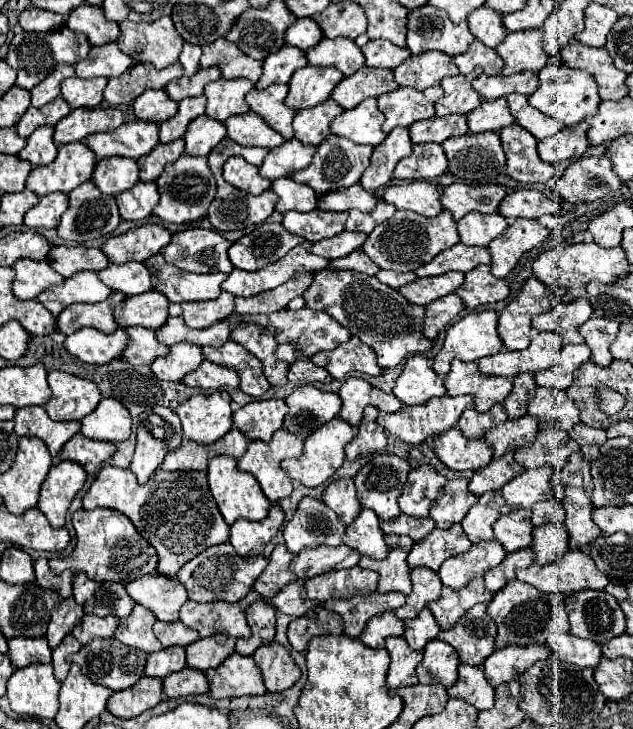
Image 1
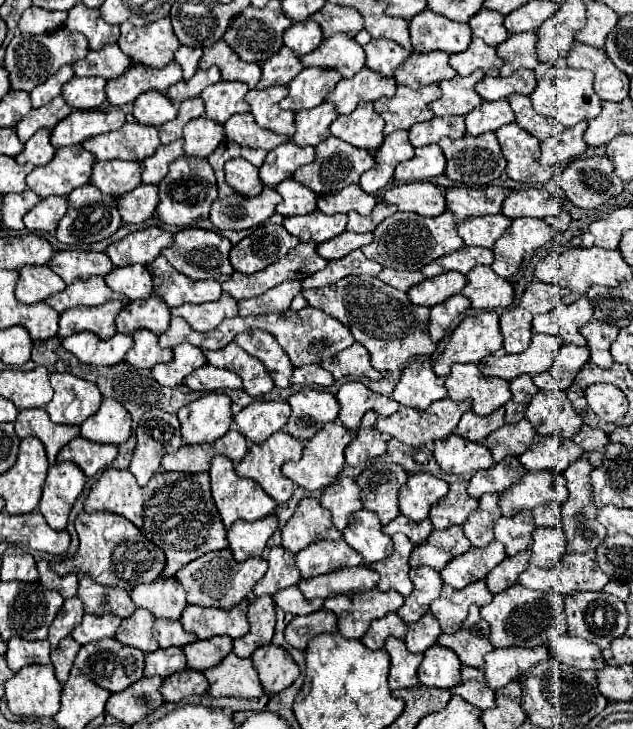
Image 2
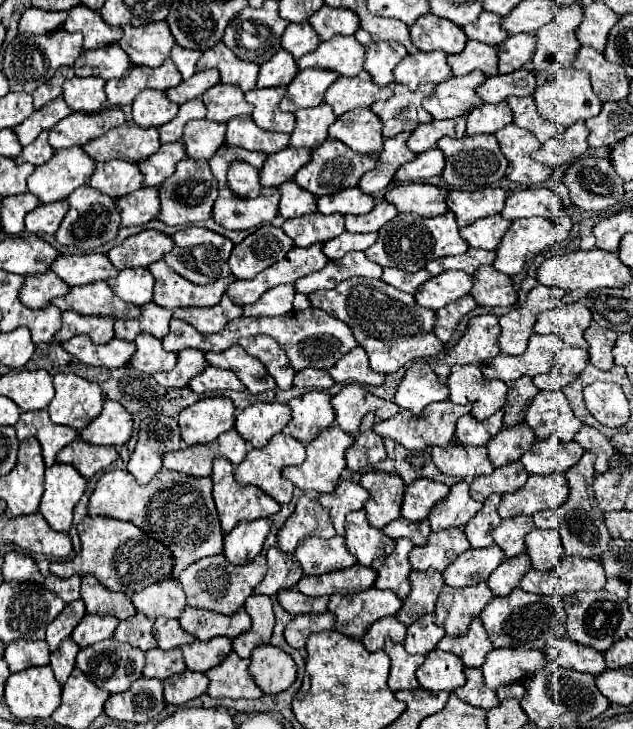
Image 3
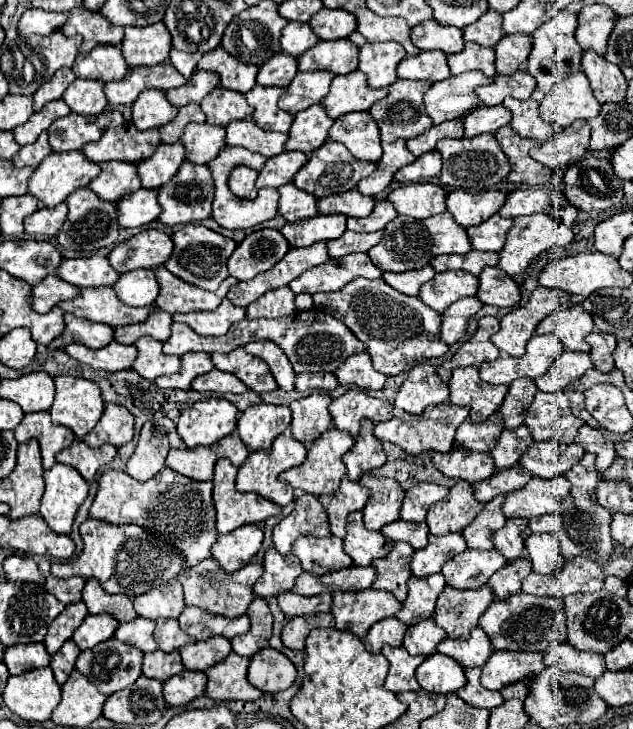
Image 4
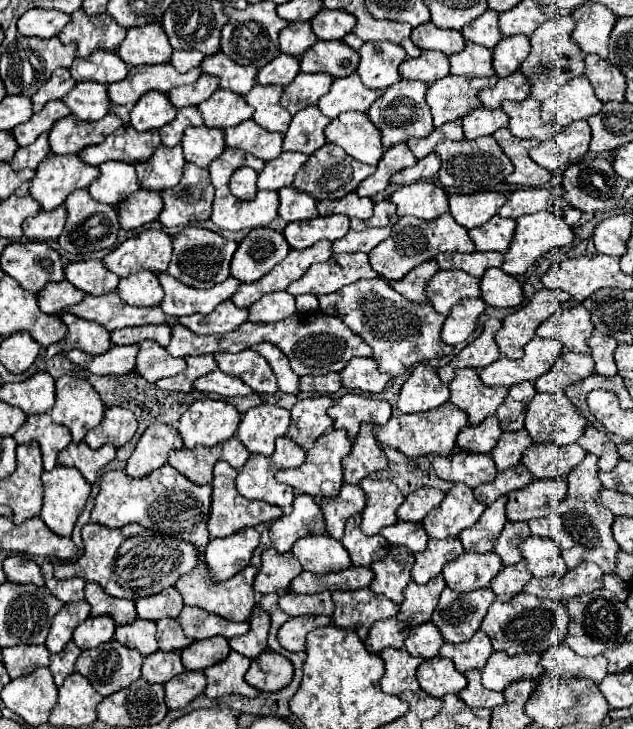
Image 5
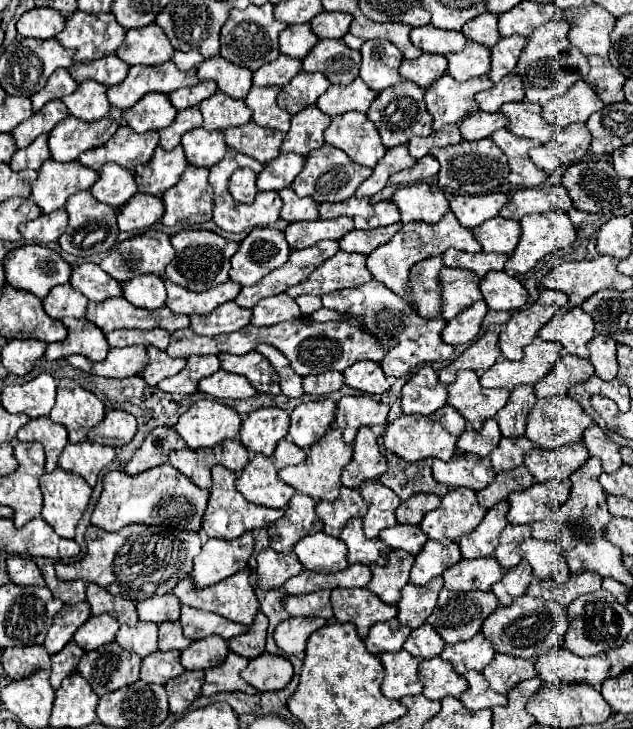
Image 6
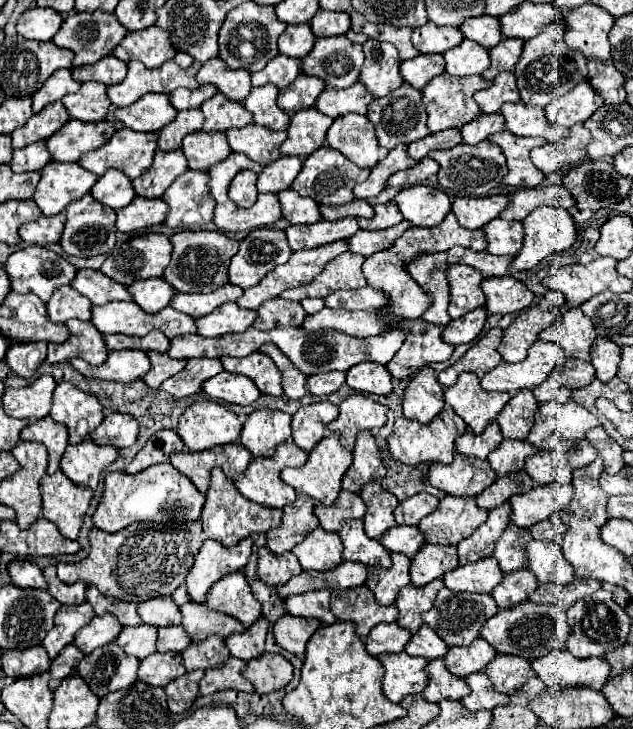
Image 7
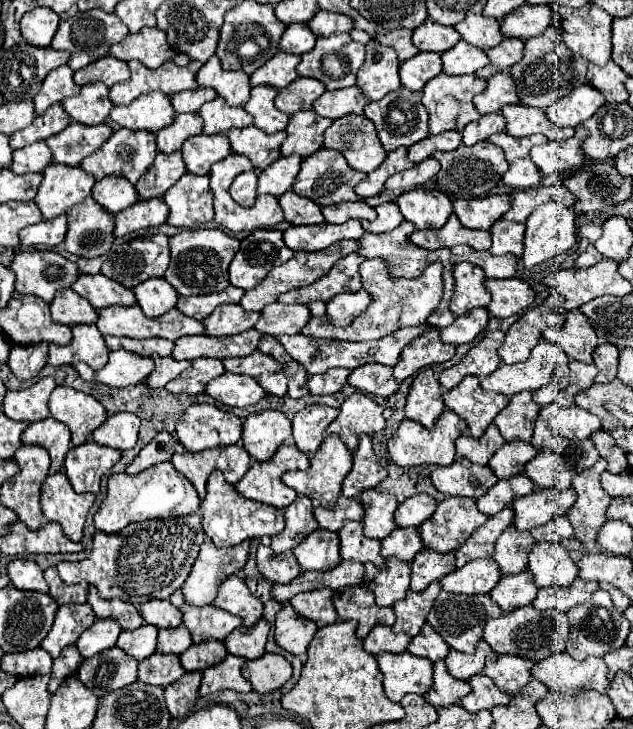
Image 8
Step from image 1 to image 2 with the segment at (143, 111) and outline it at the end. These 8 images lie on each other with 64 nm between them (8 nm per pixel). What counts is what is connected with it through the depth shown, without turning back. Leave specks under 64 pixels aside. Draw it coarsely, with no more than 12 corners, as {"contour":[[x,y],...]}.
{"contour":[[148,90],[134,100],[140,124],[162,126],[178,106],[162,92]]}

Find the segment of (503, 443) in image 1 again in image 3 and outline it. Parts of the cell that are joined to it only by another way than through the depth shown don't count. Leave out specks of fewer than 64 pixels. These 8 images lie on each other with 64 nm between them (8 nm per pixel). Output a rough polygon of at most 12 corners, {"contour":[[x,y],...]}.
{"contour":[[526,422],[504,426],[486,448],[492,464],[520,460],[532,446]]}

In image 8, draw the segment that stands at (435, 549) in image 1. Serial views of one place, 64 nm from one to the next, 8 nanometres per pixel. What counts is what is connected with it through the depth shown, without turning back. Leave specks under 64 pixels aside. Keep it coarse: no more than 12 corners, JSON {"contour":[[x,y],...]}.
{"contour":[[424,548],[412,560],[416,592],[456,570],[454,554]]}

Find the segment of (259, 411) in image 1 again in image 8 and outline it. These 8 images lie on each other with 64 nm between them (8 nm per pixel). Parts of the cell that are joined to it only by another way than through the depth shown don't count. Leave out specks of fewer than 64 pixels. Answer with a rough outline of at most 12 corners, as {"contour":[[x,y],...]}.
{"contour":[[252,412],[242,444],[254,460],[270,460],[292,438],[284,412]]}

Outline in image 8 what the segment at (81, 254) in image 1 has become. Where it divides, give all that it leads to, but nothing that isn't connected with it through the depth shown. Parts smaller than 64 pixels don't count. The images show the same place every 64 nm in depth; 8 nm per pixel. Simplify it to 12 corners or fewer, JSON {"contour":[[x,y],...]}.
{"contour":[[80,274],[72,290],[94,308],[132,306],[130,288],[104,274]]}

